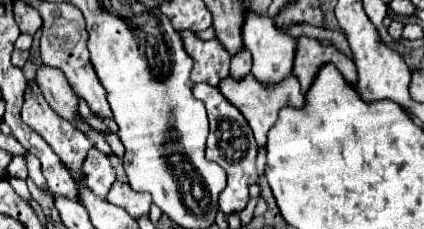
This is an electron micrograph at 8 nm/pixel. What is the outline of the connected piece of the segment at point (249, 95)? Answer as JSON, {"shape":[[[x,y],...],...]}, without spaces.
{"shape":[[[248,73],[246,77],[242,79],[234,79],[232,75],[224,77],[218,85],[218,89],[222,91],[222,95],[234,105],[240,109],[240,113],[246,117],[246,121],[250,123],[252,131],[254,131],[254,137],[256,137],[256,143],[264,147],[266,143],[266,133],[270,131],[270,127],[276,123],[278,119],[278,111],[286,105],[296,105],[296,107],[302,107],[302,89],[300,89],[300,81],[296,79],[294,73],[290,73],[286,79],[282,79],[280,83],[262,83],[258,81],[252,73]]]}

